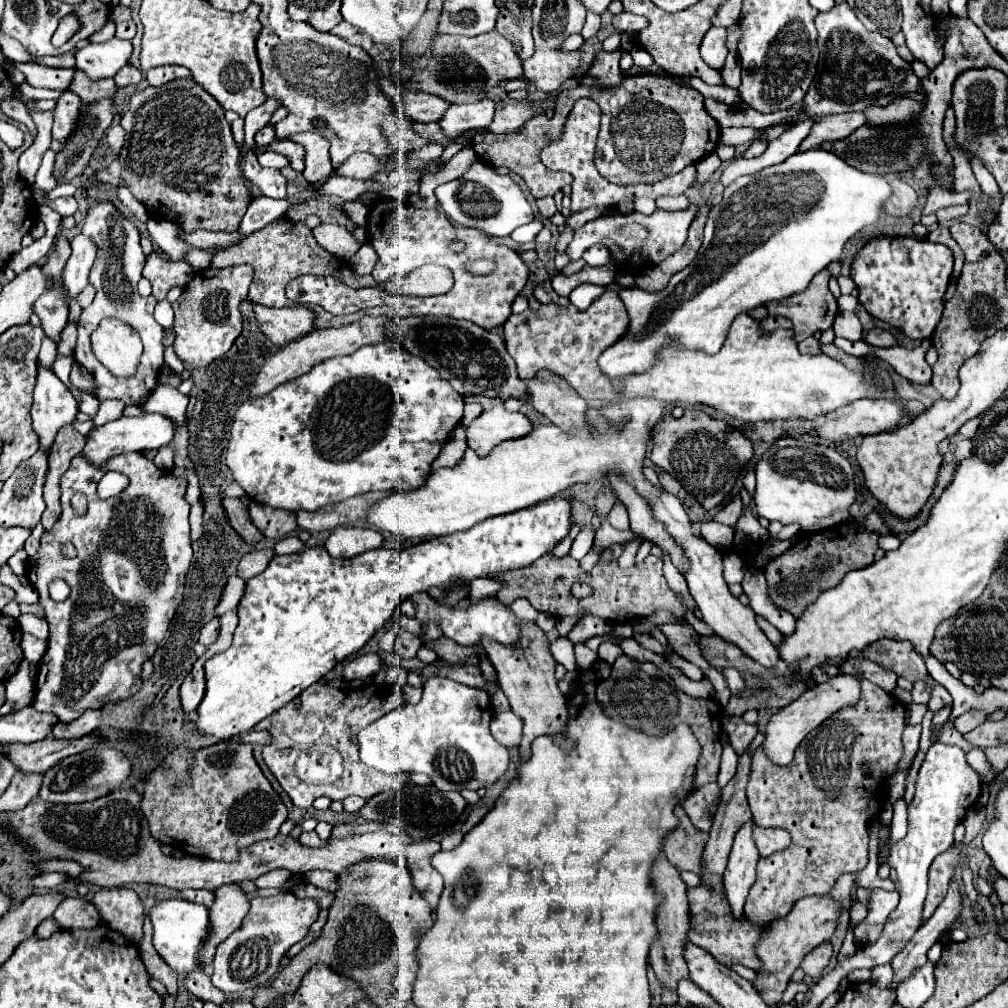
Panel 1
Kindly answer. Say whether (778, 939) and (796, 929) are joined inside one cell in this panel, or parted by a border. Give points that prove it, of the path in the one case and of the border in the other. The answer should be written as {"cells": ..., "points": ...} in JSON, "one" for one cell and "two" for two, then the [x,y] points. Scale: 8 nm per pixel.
{"cells":"one","points":[[786,933]]}

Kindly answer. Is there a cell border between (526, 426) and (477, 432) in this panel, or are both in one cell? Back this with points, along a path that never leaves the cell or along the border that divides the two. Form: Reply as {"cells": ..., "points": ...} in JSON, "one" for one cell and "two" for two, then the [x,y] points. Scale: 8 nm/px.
{"cells":"one","points":[[501,431]]}

